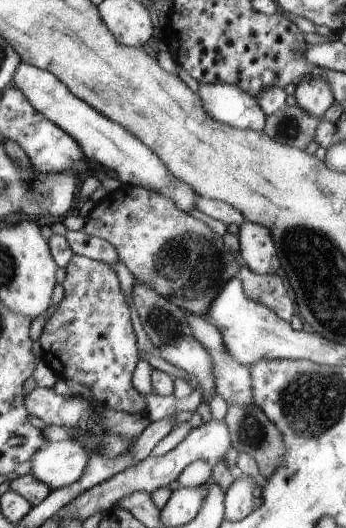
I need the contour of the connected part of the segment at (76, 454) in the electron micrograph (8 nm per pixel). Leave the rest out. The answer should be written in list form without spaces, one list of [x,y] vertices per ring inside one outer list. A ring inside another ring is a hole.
[[[70,440],[47,442],[31,458],[32,474],[51,490],[78,481],[92,453]]]

